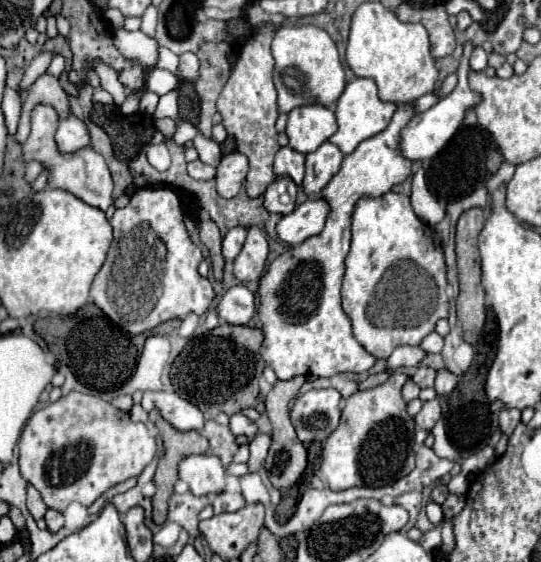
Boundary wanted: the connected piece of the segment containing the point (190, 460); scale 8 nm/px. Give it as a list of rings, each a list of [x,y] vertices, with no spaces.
[[[193,454],[181,460],[179,480],[173,494],[193,492],[195,496],[205,496],[211,505],[213,498],[225,490],[225,468],[217,456]]]

